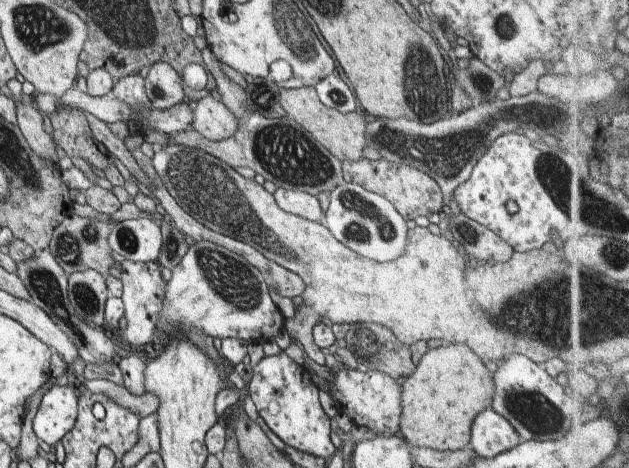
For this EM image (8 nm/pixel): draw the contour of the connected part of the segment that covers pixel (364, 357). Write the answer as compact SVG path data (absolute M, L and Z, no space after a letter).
M368 322L351 324L345 340L346 349L350 349L357 362L369 370L379 370L397 379L412 375L416 369L410 348L402 345L382 325Z

